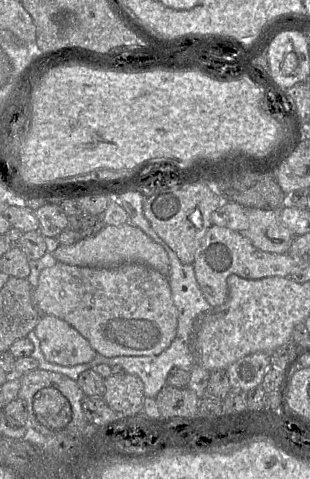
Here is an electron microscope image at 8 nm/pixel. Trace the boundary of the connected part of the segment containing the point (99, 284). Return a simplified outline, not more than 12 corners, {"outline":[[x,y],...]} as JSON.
{"outline":[[57,262],[33,301],[108,358],[176,337],[168,278]]}

